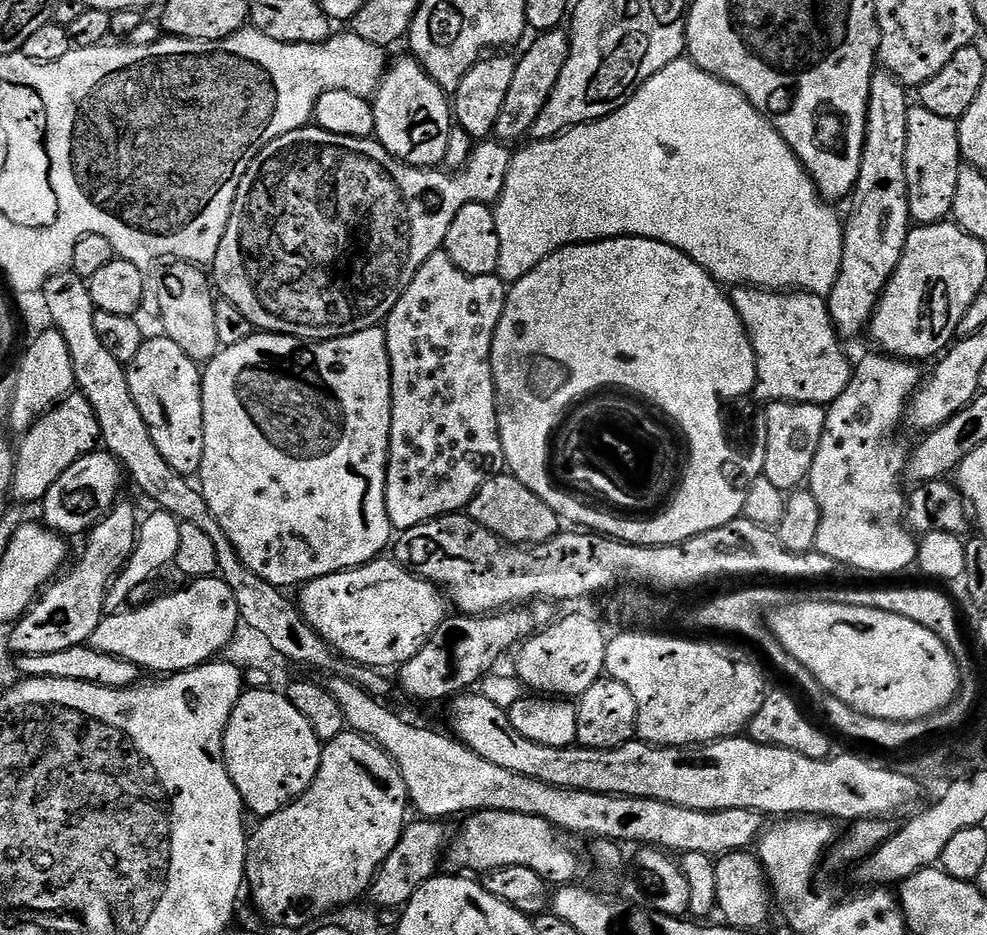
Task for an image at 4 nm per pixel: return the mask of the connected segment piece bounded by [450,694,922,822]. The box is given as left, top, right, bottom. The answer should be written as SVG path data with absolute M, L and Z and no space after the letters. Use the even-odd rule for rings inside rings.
M461 694L451 701L450 707L453 728L451 731L455 739L472 748L474 754L486 758L486 762L494 762L494 766L502 766L502 770L526 774L526 778L538 778L538 782L546 782L546 786L562 786L566 790L654 798L658 802L670 802L670 806L686 806L686 810L754 810L763 812L768 818L818 816L831 818L836 822L855 822L891 817L891 812L910 807L919 798L922 788L921 781L910 778L902 770L891 772L890 769L879 768L860 756L836 754L827 760L815 760L794 750L777 748L774 744L759 744L751 738L725 738L690 748L660 748L657 744L647 744L639 738L628 740L622 746L610 750L579 746L559 748L523 737L511 724L507 711L494 706L494 702L489 702L485 696Z

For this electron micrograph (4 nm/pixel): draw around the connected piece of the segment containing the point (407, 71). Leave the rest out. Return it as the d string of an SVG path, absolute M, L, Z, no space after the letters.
M411 54L400 56L396 61L387 65L384 76L380 79L380 86L374 93L372 100L374 110L374 136L380 141L390 155L410 168L431 168L444 164L446 146L450 146L450 134L454 127L454 108L450 103L449 93L441 90L438 82L430 78L424 71L420 61Z

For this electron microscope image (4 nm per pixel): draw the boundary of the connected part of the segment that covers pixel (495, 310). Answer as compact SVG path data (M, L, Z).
M441 250L422 262L388 315L384 337L392 367L392 425L386 510L397 533L439 516L463 513L489 476L505 471L492 377L492 343L505 299L506 285L499 276L467 276Z

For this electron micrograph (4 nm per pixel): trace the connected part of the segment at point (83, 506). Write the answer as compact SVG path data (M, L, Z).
M97 450L78 458L78 462L74 462L74 466L70 466L70 470L66 470L66 474L62 474L44 495L43 523L51 532L58 532L65 538L83 537L116 507L121 499L120 483L125 480L124 469L107 450Z

